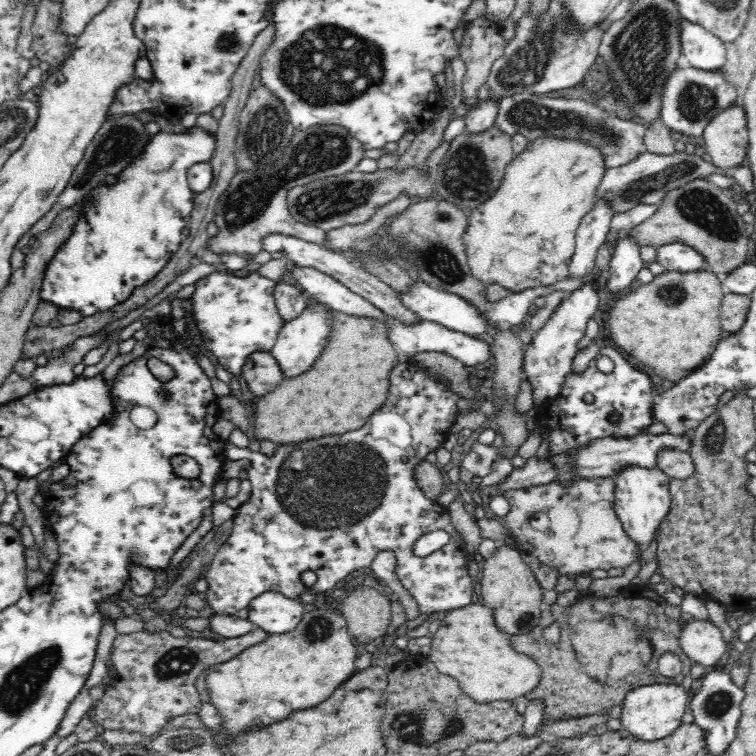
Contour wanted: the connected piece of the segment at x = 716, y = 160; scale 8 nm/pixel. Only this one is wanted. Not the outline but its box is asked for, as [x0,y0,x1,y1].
[703,102,748,170]

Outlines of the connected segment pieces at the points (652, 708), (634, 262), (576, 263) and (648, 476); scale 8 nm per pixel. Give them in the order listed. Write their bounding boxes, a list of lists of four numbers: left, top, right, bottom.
[[619,682,690,740],[605,234,644,293],[568,199,614,277],[614,466,670,546]]

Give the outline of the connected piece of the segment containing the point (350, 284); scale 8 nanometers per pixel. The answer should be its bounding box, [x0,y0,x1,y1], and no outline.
[262,234,423,324]

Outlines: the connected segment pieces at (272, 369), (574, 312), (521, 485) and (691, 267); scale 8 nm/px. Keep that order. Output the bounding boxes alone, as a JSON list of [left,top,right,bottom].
[[242,352,282,396],[523,283,600,406],[498,456,557,495],[656,243,708,272]]

